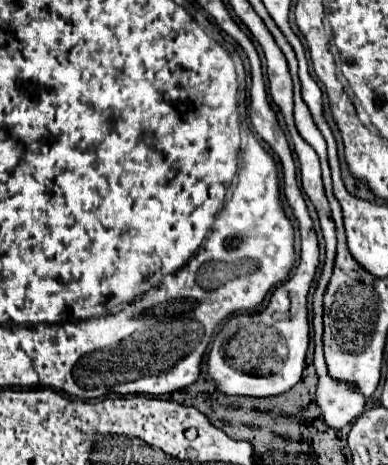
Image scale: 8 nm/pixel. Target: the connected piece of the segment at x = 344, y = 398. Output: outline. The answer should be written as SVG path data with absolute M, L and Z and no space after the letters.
M314 292L312 298L312 324L314 324L314 368L318 376L318 388L314 402L322 410L324 422L340 430L358 418L364 410L364 398L350 390L344 382L332 380L326 372L324 354L322 354L322 292Z

